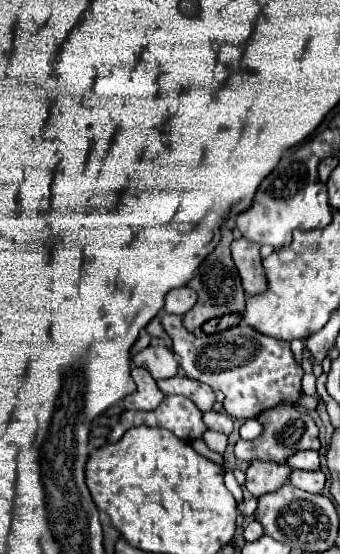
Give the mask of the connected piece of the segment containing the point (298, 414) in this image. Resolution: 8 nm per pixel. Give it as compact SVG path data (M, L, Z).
M277 405L275 409L267 409L267 413L261 413L257 421L263 425L263 433L251 441L243 441L243 439L237 441L235 445L237 459L243 459L247 463L251 459L263 459L285 465L287 457L291 457L295 451L319 449L319 429L307 411L299 411L293 405Z

